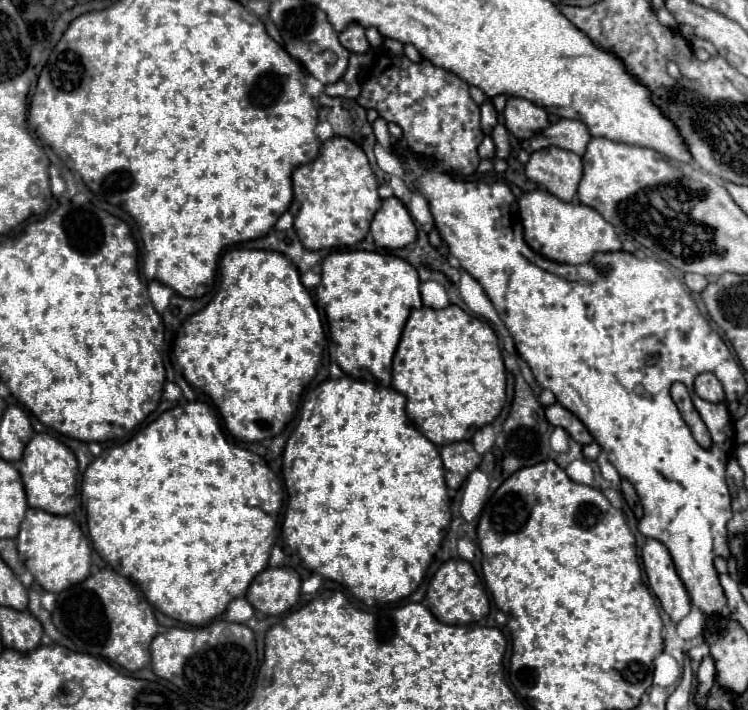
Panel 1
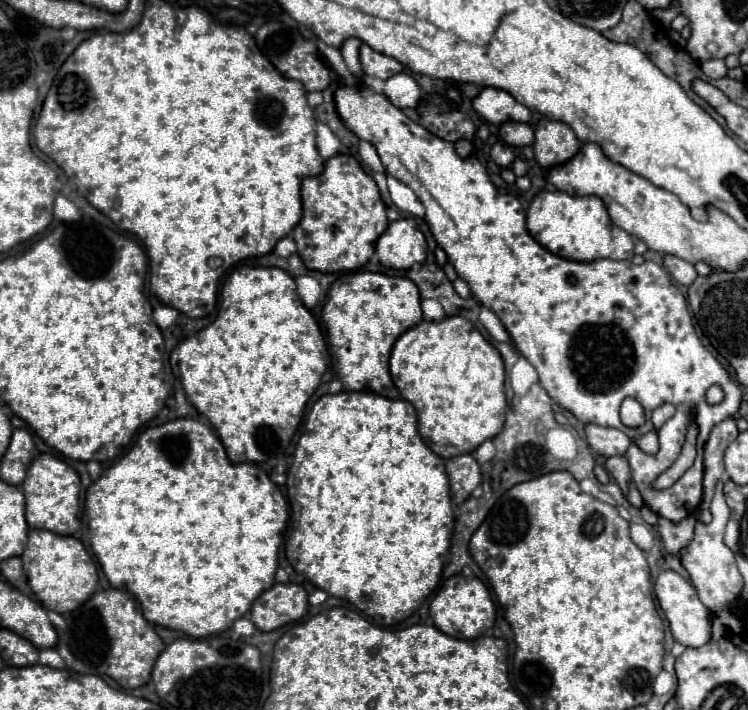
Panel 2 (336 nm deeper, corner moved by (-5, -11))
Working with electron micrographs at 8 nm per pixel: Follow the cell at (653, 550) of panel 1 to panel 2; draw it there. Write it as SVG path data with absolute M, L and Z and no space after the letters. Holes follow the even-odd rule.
M662 571L654 583L654 593L657 603L660 603L660 610L670 623L670 631L674 639L686 647L702 647L710 641L710 611L702 605L702 601L696 595L696 589L680 577L676 571Z

